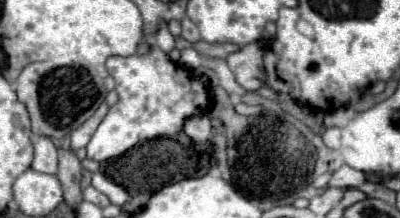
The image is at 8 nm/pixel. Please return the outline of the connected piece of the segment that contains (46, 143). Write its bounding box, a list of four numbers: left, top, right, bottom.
[32,136,58,174]

